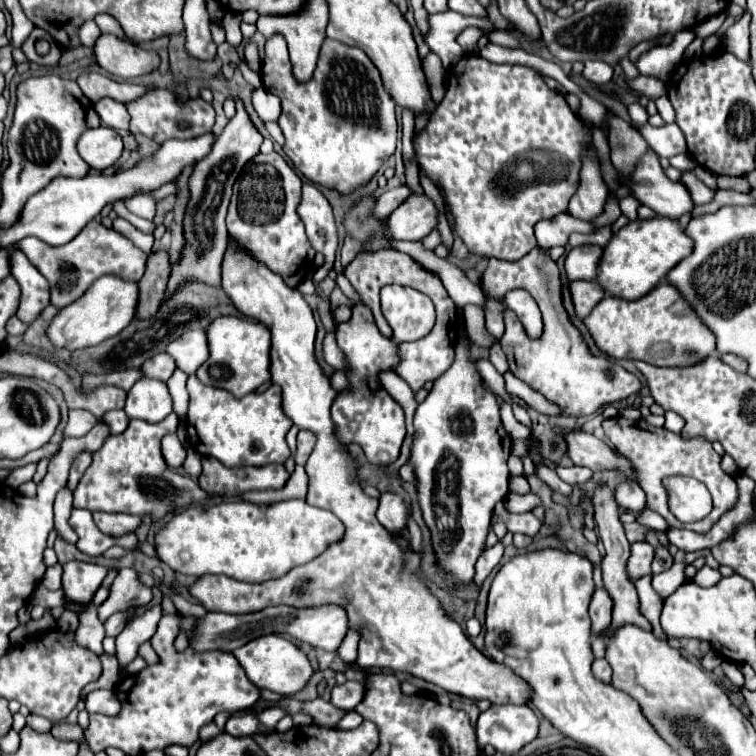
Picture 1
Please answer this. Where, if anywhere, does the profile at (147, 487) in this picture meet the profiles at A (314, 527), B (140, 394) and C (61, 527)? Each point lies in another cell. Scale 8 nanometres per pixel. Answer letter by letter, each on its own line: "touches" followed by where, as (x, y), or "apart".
A: touches (187, 506)
B: touches (152, 423)
C: touches (73, 498)

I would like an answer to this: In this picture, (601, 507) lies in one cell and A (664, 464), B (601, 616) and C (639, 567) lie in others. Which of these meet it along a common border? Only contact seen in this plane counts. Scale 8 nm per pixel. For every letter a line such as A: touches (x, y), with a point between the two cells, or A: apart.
A: apart
B: touches (611, 607)
C: touches (625, 567)

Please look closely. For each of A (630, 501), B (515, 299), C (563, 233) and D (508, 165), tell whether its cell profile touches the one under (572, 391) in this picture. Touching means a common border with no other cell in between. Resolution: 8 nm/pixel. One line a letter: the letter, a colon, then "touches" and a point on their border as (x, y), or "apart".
A: apart
B: touches (518, 317)
C: touches (541, 247)
D: touches (510, 260)

